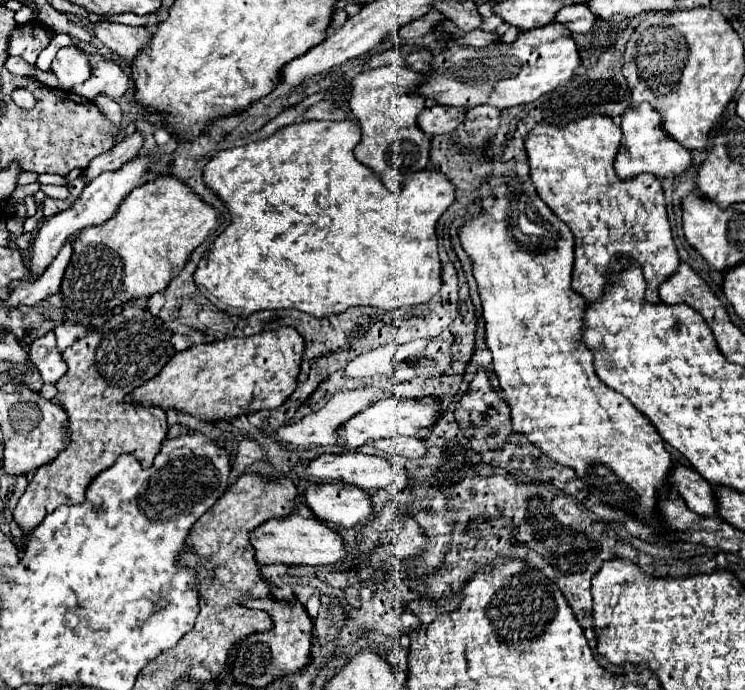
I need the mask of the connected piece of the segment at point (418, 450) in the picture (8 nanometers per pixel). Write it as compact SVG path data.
M409 436L409 438L385 438L373 442L373 446L391 456L407 456L407 458L421 458L427 454L425 440Z

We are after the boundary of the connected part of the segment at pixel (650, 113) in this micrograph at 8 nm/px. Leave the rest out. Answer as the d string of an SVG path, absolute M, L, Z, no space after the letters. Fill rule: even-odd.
M639 104L635 108L629 108L623 114L621 130L623 130L621 150L619 150L617 162L615 162L615 172L621 180L629 180L629 178L635 178L645 172L663 180L667 176L679 176L691 166L689 150L685 150L681 144L673 142L673 138L669 138L665 134L665 130L661 130L661 116L649 104Z

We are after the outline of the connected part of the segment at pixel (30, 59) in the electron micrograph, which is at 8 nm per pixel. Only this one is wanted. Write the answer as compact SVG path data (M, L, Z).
M29 22L25 26L17 26L11 34L8 53L11 56L23 56L23 60L33 66L39 52L43 48L47 48L51 38L53 38L53 32L49 32L41 26L35 26L35 22Z

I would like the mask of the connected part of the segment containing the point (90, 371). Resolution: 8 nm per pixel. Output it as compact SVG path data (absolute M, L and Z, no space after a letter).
M131 300L121 312L115 312L103 328L89 330L63 352L69 370L65 378L57 382L57 398L69 416L71 440L55 460L35 470L33 480L19 498L13 510L13 520L23 530L37 526L61 504L79 504L87 484L97 472L109 468L119 454L135 454L135 458L149 468L161 450L161 442L167 436L165 410L149 408L147 412L147 408L141 408L141 412L121 412L125 394L157 376L175 354L171 344L173 332L141 304L141 300Z

